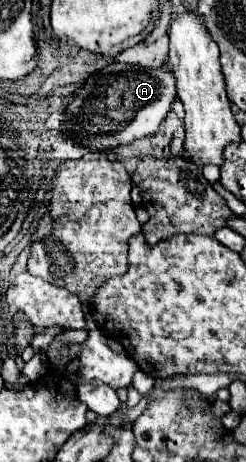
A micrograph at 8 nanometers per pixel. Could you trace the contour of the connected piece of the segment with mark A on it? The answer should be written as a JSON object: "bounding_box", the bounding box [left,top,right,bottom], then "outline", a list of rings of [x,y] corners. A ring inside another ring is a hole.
{"bounding_box":[64,63,176,151],"outline":[[[114,63],[100,73],[88,77],[66,103],[64,133],[68,139],[94,151],[112,149],[120,143],[132,143],[158,131],[172,101],[176,99],[174,75],[168,67],[146,69]]]}

